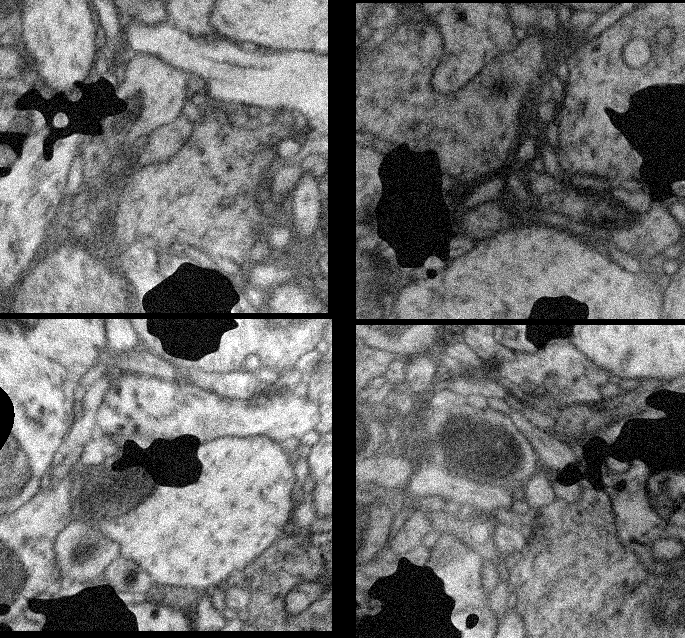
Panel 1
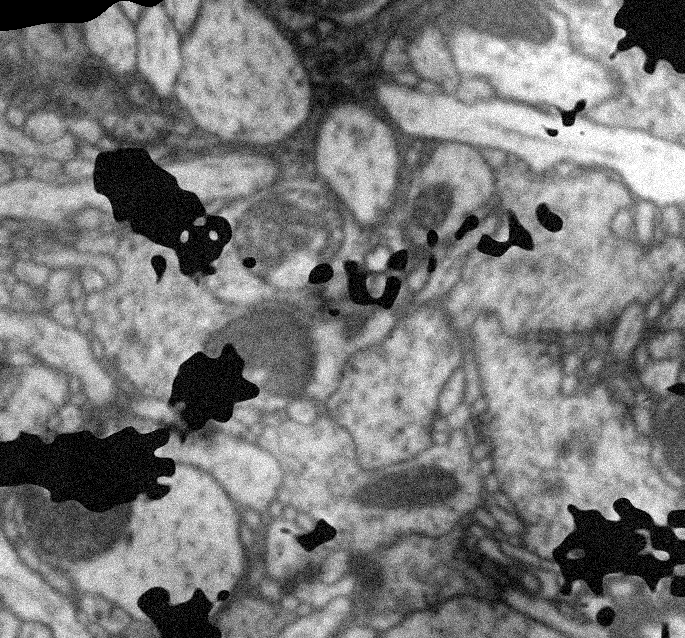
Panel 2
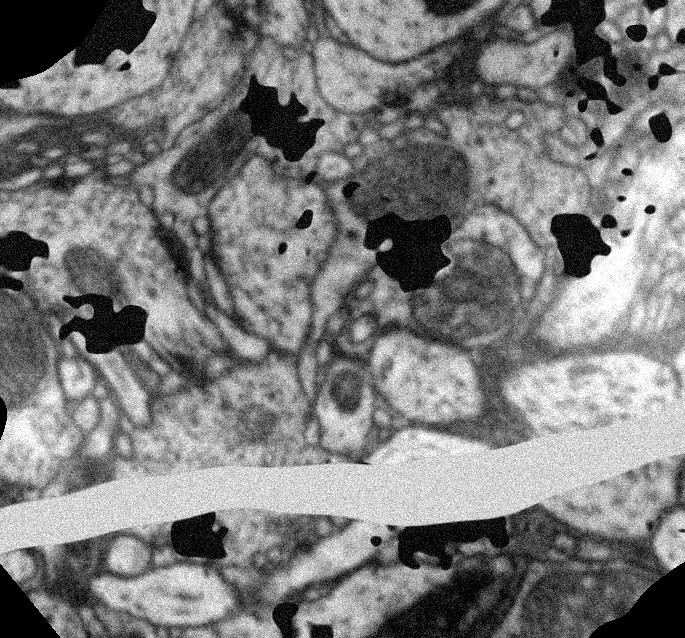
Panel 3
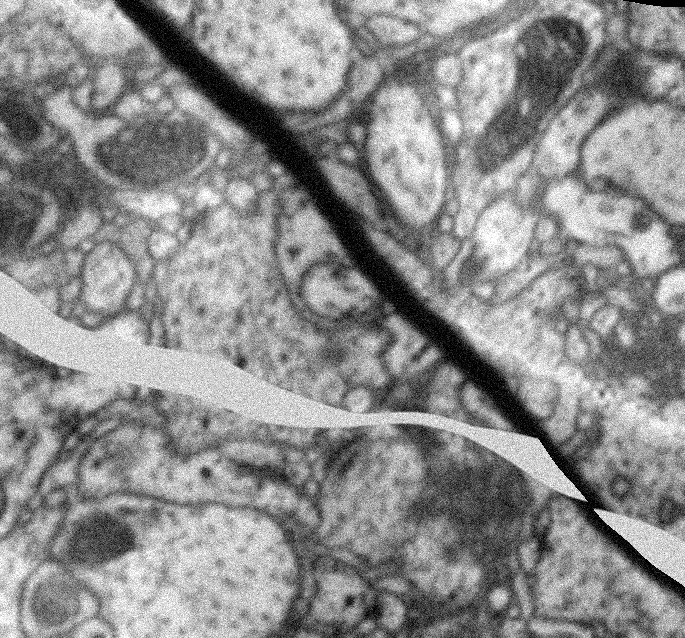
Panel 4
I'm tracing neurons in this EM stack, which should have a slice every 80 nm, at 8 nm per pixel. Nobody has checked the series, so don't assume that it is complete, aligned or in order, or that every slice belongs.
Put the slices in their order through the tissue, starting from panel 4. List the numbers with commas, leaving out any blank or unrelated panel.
4, 1, 2, 3

